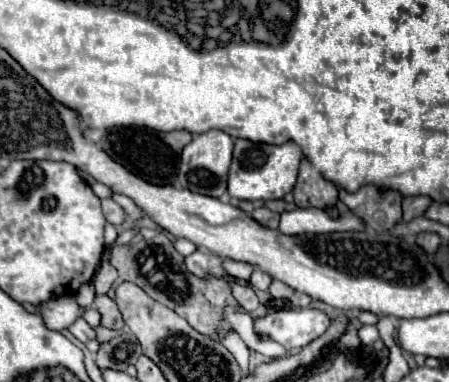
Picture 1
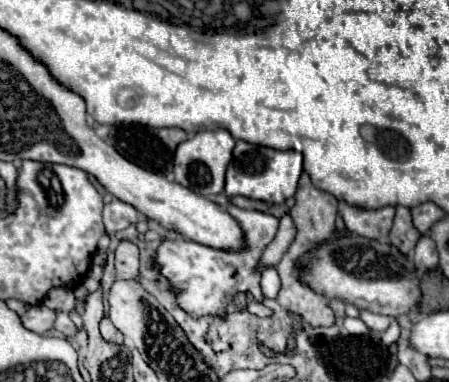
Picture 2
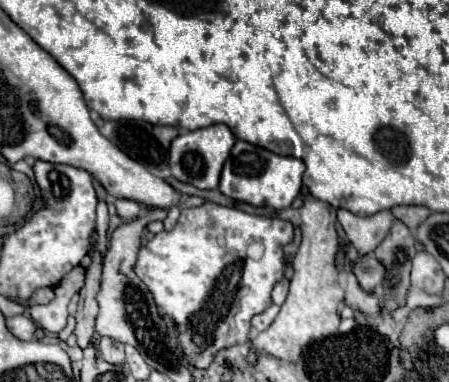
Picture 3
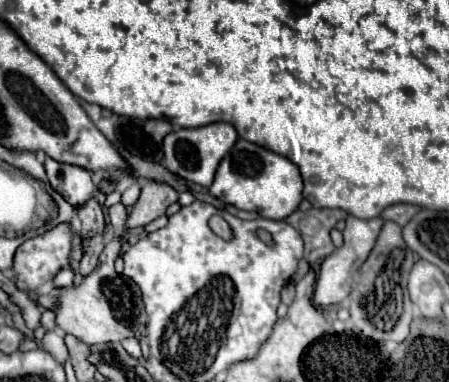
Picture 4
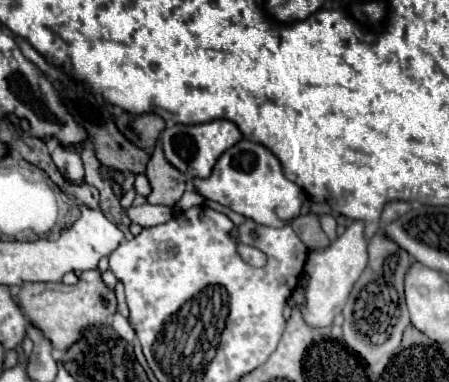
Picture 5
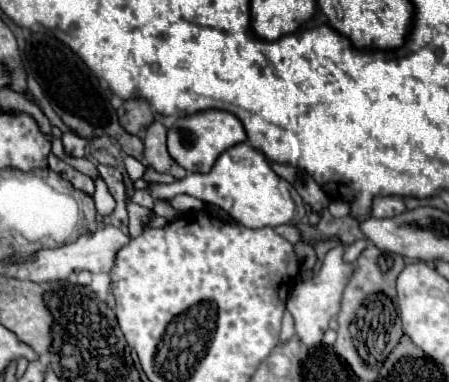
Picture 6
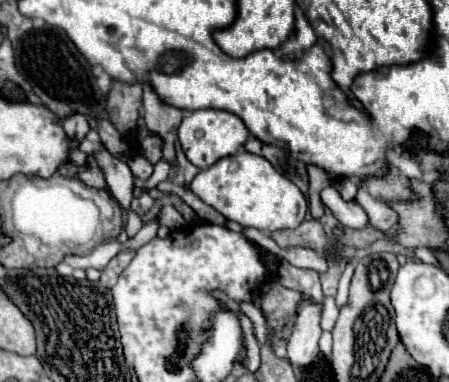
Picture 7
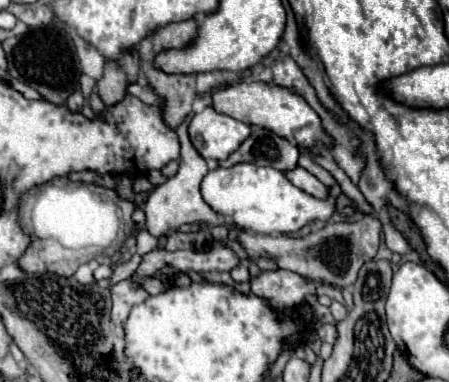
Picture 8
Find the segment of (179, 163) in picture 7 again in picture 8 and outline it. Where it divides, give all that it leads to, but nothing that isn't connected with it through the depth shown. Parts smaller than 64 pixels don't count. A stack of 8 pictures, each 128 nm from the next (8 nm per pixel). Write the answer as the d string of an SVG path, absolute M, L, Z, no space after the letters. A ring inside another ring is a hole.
M192 112L188 114L188 120L184 120L184 124L180 124L180 128L176 128L178 136L180 136L180 144L182 144L182 152L180 152L180 170L176 176L168 178L162 186L156 186L156 190L152 190L148 202L144 204L144 214L146 214L146 228L152 236L160 236L168 230L178 230L182 224L206 224L206 226L218 226L220 220L216 216L216 212L204 202L202 194L200 194L200 184L204 180L204 176L208 174L208 164L206 160L196 152L196 148L192 148L192 140L188 140L188 124L192 122Z

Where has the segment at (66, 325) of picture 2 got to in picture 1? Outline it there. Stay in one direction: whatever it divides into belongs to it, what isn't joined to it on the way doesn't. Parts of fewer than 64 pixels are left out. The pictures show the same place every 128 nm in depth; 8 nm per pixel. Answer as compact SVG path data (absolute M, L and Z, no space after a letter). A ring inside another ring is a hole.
M76 320L68 330L70 330L70 334L74 334L80 342L88 342L88 340L94 338L94 330L86 324L86 320Z

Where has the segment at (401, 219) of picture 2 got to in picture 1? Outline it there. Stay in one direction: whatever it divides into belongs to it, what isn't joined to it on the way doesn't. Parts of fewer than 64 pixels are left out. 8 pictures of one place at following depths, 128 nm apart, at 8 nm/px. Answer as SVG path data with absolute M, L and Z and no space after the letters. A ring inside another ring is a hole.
M410 196L402 200L402 222L410 222L412 218L418 218L424 214L432 200L428 196Z

